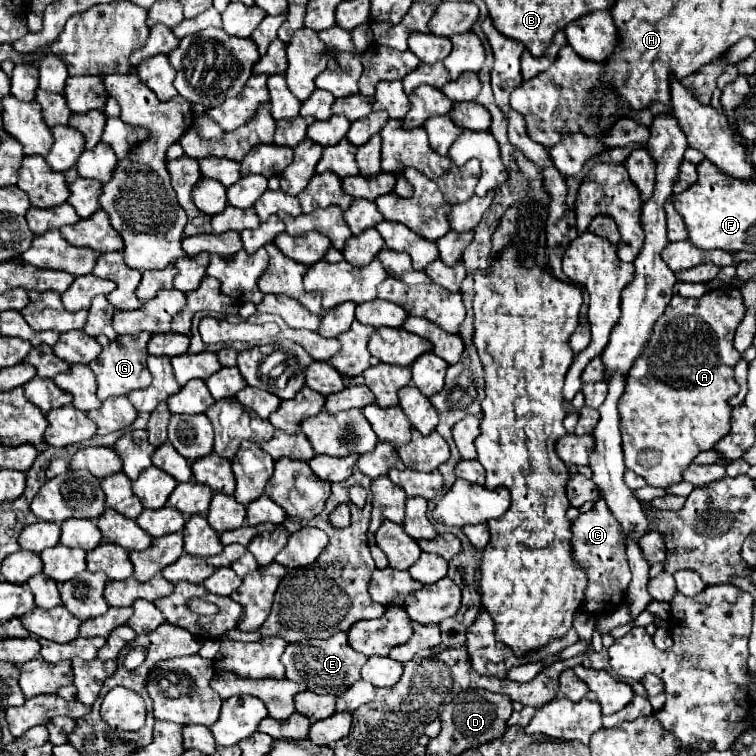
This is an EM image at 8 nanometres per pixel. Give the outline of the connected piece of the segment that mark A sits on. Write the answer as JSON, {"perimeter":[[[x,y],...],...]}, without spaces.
{"perimeter":[[[719,287],[701,299],[683,299],[673,295],[665,313],[655,323],[647,349],[643,349],[641,357],[627,373],[625,395],[619,399],[625,465],[645,477],[649,485],[667,489],[671,483],[681,481],[683,469],[687,469],[697,453],[713,449],[715,443],[731,431],[733,407],[729,405],[729,399],[739,393],[733,367],[741,359],[739,351],[733,347],[733,335],[743,313],[745,307],[739,287]]]}

